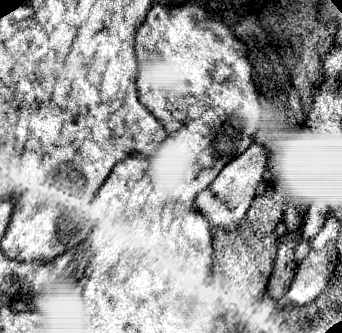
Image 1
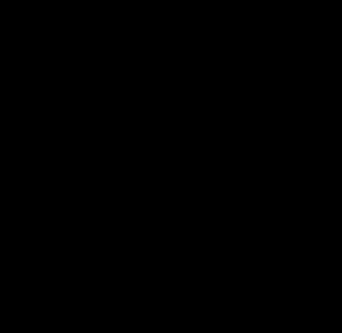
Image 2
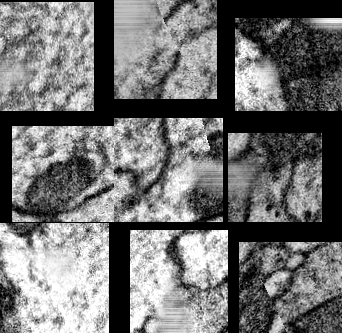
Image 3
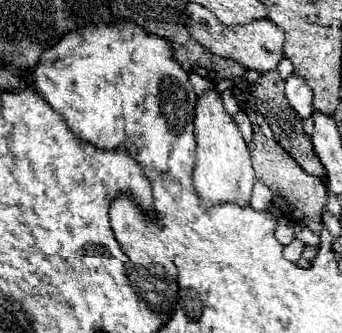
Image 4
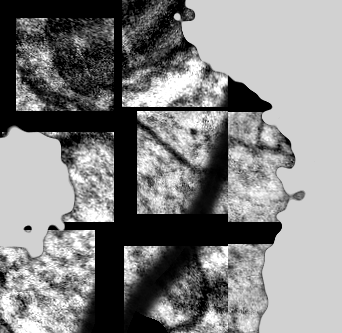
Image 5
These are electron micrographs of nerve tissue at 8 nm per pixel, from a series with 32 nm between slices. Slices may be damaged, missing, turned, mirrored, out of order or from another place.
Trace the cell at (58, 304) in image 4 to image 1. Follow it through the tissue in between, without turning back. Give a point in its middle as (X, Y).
(54, 82)

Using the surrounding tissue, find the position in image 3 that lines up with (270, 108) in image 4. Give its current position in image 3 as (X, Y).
(261, 303)

